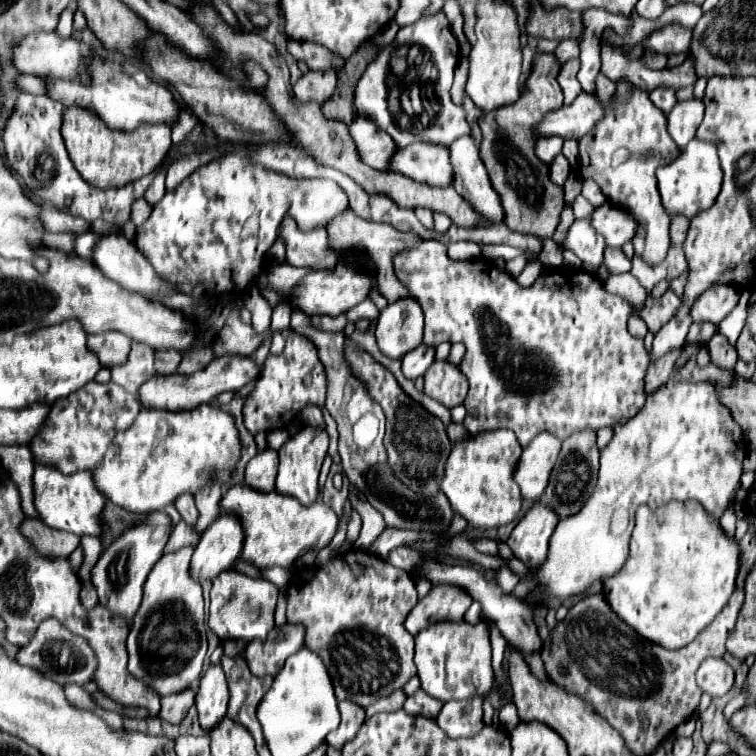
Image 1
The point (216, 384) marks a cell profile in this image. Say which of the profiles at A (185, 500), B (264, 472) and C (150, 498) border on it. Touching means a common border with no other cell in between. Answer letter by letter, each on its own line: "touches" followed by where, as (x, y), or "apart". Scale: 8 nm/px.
A: apart
B: apart
C: touches (179, 410)

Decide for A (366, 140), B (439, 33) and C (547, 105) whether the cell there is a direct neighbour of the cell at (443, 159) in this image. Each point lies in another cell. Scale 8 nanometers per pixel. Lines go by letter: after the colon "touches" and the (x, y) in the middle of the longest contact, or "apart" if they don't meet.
A: touches (392, 158)
B: touches (424, 142)
C: apart

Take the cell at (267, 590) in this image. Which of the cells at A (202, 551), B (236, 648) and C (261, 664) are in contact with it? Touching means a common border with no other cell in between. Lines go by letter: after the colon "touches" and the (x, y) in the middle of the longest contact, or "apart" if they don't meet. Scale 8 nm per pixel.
A: touches (222, 572)
B: touches (236, 639)
C: touches (262, 639)

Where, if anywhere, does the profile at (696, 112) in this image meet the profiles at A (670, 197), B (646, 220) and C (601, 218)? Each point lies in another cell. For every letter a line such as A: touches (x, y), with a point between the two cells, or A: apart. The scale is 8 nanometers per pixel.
A: touches (687, 143)
B: touches (671, 135)
C: apart

